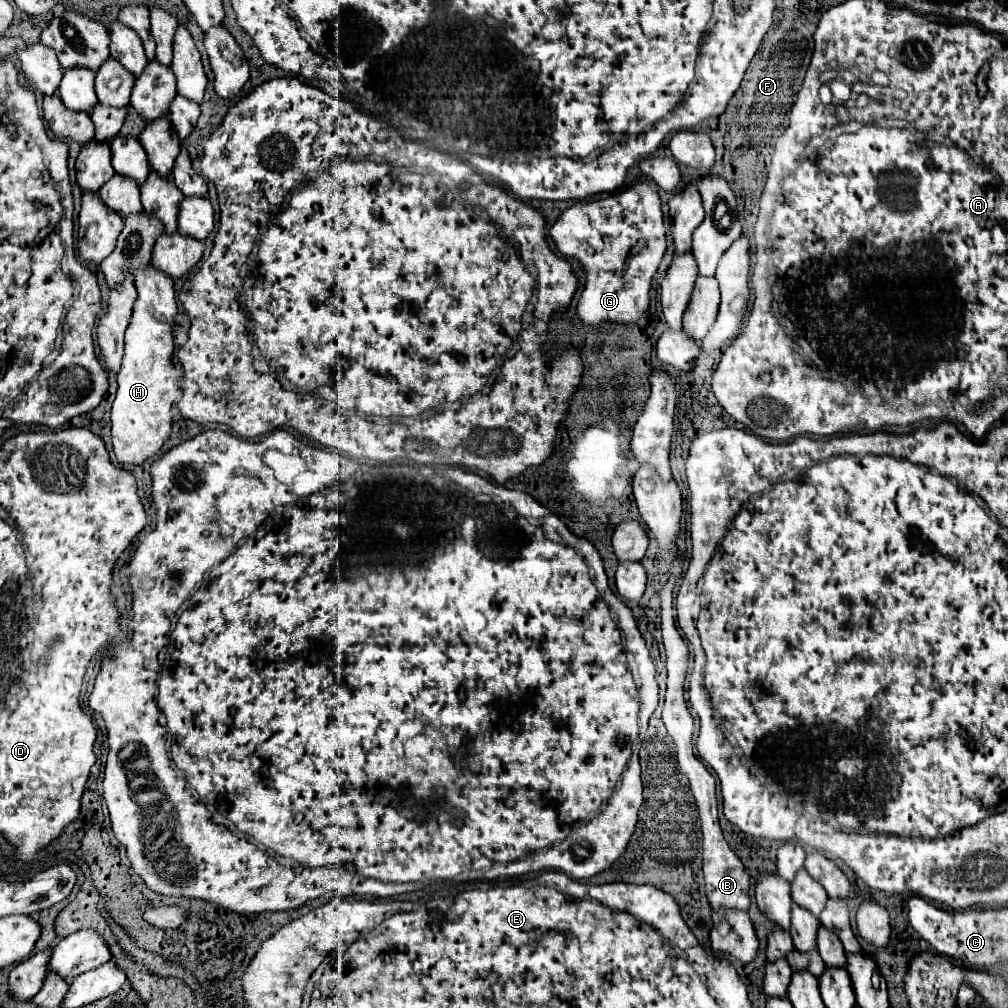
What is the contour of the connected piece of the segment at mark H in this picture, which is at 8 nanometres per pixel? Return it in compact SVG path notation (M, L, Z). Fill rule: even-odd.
M148 266L144 272L136 272L136 288L138 288L138 300L134 306L134 314L130 318L130 326L126 330L126 350L122 358L122 370L118 374L118 392L116 400L112 404L112 450L116 454L116 460L120 466L140 466L148 458L152 458L164 442L170 438L172 430L172 406L178 400L178 384L172 364L172 352L174 352L174 328L176 328L176 294L174 284L168 276Z

